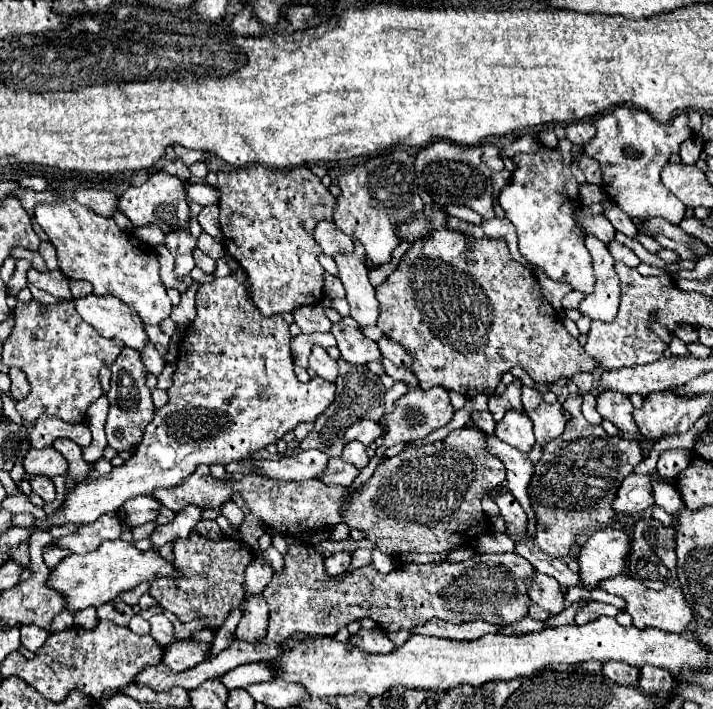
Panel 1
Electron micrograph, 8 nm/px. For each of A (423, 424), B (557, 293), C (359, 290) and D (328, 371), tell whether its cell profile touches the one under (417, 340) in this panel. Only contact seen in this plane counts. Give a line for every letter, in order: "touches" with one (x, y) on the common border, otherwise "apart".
A: touches (434, 386)
B: touches (542, 292)
C: touches (378, 306)
D: apart

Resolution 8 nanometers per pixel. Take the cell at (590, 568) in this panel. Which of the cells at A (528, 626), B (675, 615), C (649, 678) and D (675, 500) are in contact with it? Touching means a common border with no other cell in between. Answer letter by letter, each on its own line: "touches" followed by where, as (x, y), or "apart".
A: apart
B: touches (609, 577)
C: apart
D: apart

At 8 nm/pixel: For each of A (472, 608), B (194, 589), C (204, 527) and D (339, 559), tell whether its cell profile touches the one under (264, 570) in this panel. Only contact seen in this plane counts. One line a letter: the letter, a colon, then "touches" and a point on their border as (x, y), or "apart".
A: touches (267, 583)
B: touches (244, 577)
C: apart
D: apart

